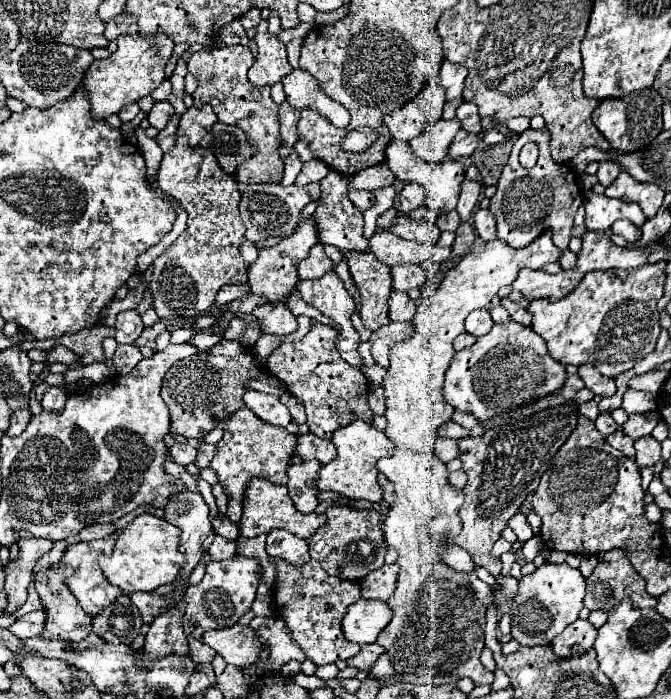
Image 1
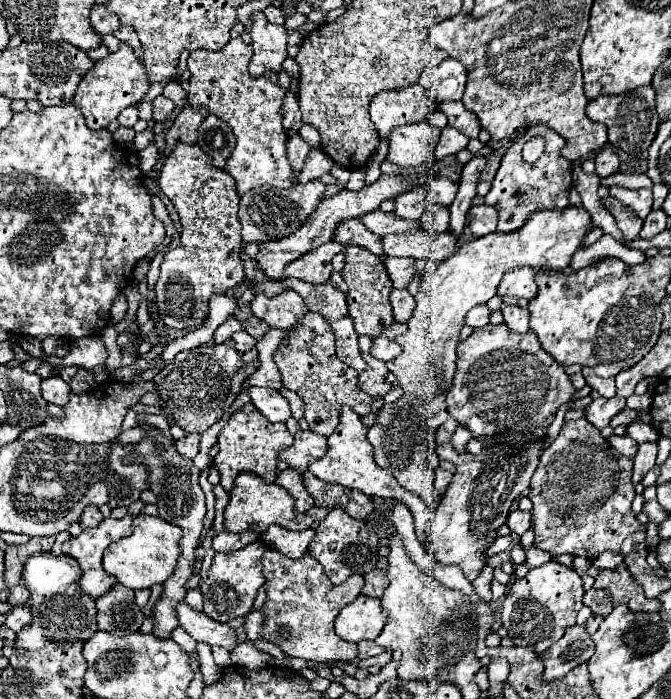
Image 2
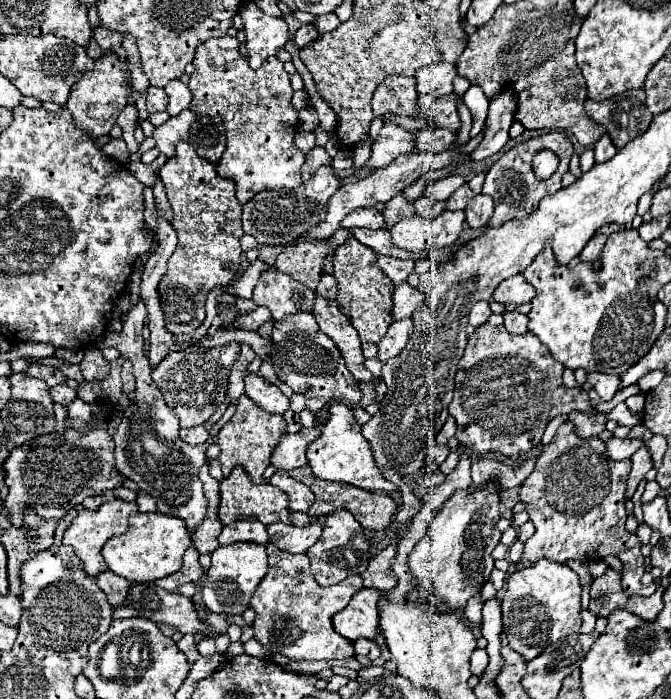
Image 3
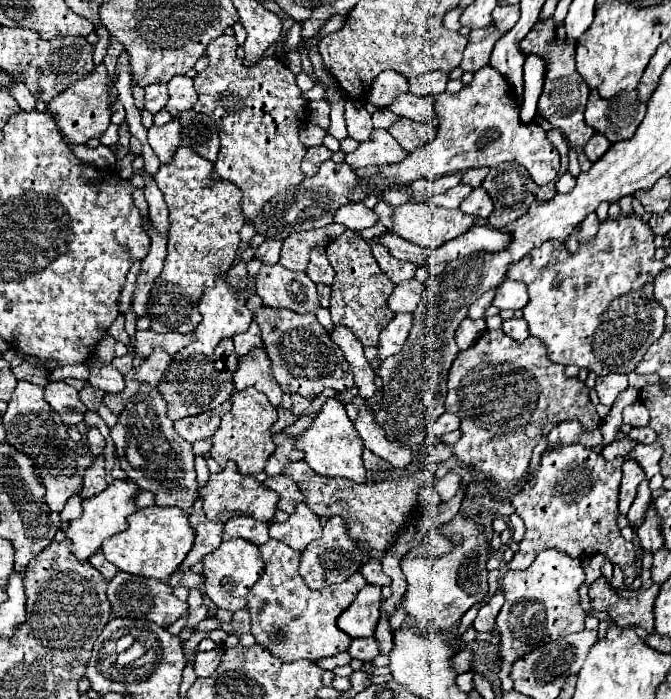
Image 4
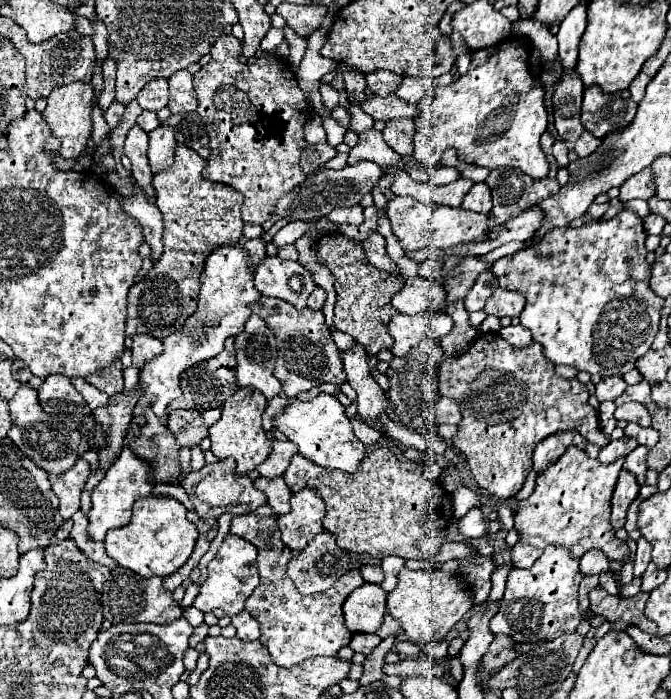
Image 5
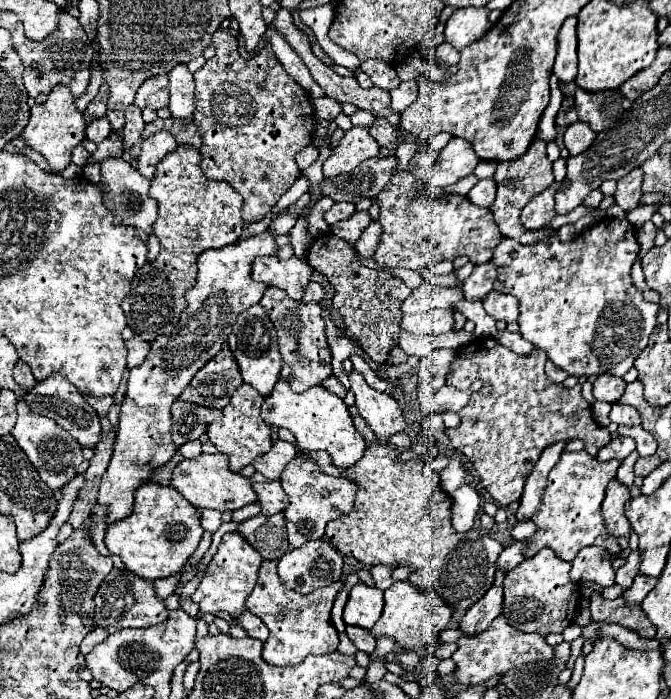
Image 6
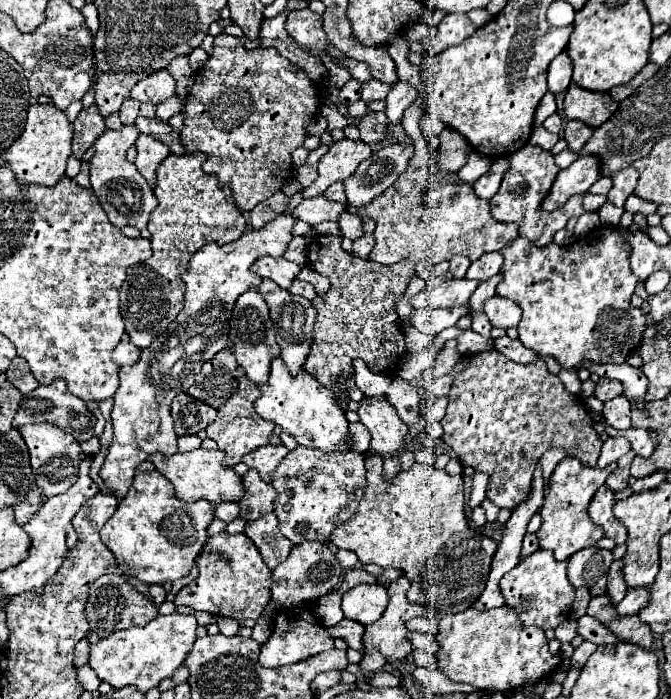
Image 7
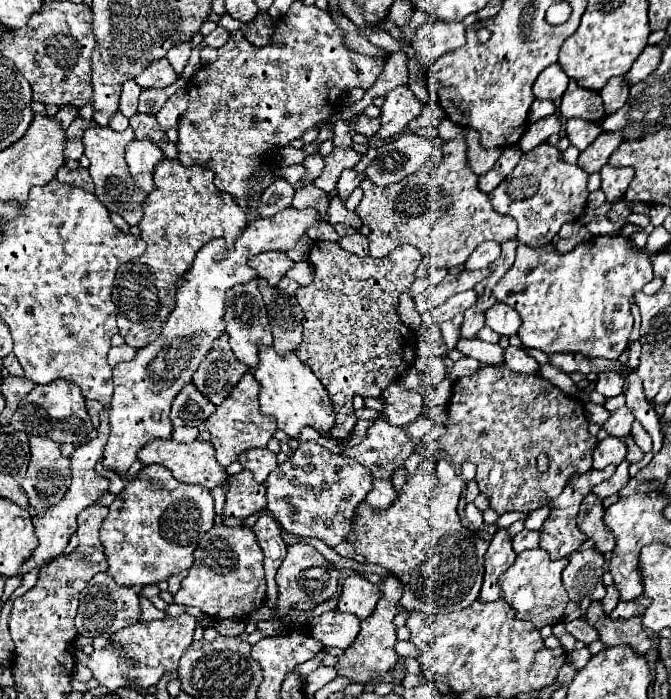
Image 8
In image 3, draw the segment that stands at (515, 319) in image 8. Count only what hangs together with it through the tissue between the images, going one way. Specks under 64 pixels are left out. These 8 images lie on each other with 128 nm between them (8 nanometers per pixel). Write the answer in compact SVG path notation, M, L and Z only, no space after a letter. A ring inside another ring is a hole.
M516 274L508 280L504 280L496 290L492 300L500 302L500 304L522 304L522 302L530 302L534 298L534 288L526 282L526 278L522 274Z

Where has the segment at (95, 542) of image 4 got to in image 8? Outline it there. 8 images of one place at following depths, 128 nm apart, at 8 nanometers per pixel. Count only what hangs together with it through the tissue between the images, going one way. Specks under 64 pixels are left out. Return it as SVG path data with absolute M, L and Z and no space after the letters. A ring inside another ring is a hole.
M286 208L270 218L258 218L246 226L240 238L228 244L224 238L216 238L202 246L190 266L182 276L184 284L176 294L176 308L162 326L160 336L148 346L140 348L130 362L122 362L113 368L114 392L110 402L110 436L104 448L104 468L114 470L118 476L126 476L128 468L136 462L138 450L156 438L170 438L170 404L178 392L192 382L200 360L212 350L218 336L226 332L224 328L224 294L236 284L244 284L256 278L256 272L248 266L254 254L266 250L294 248L300 236L318 220L316 210L294 210Z

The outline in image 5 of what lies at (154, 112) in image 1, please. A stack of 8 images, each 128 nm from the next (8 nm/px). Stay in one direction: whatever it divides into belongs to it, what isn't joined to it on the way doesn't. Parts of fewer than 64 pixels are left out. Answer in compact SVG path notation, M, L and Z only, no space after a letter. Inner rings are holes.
M158 78L158 80L152 80L148 82L140 94L138 94L138 104L144 108L144 110L152 110L152 112L158 112L160 108L164 108L168 104L168 80L164 78Z

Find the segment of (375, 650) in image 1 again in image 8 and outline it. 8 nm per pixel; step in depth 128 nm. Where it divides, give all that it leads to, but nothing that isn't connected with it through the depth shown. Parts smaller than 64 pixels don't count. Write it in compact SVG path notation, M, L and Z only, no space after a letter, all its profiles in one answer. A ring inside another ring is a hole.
M332 610L312 620L310 632L324 646L336 646L336 648L346 650L360 632L360 620L352 614Z

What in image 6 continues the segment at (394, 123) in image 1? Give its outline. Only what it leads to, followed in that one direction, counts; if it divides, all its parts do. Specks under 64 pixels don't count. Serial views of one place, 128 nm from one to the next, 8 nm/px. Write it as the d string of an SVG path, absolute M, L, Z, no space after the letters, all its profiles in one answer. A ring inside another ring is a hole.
M370 58L370 60L362 62L360 68L362 68L362 72L366 72L370 76L370 80L372 80L374 86L378 86L378 88L382 88L386 92L390 92L392 88L396 88L400 84L400 78L398 78L394 66L386 64L382 60Z

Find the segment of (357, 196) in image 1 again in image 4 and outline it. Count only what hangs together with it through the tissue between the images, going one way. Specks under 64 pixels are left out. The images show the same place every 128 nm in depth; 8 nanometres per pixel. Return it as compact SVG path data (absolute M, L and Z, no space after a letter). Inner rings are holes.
M346 100L346 124L348 136L354 138L356 142L364 142L372 134L372 116L358 100Z

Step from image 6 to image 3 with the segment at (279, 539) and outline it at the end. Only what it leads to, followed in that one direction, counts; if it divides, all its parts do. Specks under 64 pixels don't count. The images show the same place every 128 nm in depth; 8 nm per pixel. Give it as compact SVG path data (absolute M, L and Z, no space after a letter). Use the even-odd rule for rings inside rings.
M238 520L234 524L224 526L222 534L218 536L220 546L228 546L234 542L256 542L256 544L266 544L268 534L266 526L260 524L258 520Z

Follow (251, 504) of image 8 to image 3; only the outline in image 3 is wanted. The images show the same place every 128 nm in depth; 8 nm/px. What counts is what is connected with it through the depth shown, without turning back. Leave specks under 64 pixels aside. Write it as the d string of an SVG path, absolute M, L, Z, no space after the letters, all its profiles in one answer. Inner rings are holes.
M278 470L270 478L270 484L278 486L282 492L288 494L288 498L290 498L290 510L292 512L306 512L312 506L312 500L314 500L312 490L308 486L304 486L302 482L290 478L286 470Z

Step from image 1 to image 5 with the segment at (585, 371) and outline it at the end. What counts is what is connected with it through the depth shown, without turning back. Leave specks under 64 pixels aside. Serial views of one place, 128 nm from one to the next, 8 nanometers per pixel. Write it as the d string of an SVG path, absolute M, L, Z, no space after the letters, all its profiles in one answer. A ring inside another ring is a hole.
M612 376L612 378L602 378L596 384L596 398L600 402L604 400L616 400L622 392L626 390L626 382L620 376Z

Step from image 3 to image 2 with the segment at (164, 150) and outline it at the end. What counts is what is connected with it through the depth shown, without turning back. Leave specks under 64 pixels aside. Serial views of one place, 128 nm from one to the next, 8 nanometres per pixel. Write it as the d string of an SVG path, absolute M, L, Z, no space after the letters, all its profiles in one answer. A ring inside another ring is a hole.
M184 106L178 118L174 120L174 126L166 134L166 146L174 148L176 142L186 142L186 144L196 144L198 140L198 126L208 118L206 108L194 108L194 106Z

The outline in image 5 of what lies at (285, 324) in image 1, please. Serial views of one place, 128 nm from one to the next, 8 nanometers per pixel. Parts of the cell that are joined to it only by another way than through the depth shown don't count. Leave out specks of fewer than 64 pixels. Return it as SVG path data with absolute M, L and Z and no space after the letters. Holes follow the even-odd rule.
M266 256L258 264L254 284L262 296L286 300L298 310L306 306L306 300L316 286L310 278L310 272L302 264L280 260L278 256ZM338 329L331 330L332 338L341 351L348 351L352 347L354 338Z

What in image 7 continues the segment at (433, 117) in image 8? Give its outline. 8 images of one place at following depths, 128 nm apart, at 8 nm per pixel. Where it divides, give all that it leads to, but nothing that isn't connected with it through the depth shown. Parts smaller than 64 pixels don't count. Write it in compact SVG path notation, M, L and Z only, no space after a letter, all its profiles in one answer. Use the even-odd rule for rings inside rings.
M424 114L422 120L420 120L420 130L422 130L422 134L424 134L426 140L438 136L442 132L442 128L444 128L444 124L438 118L432 118L428 114Z

